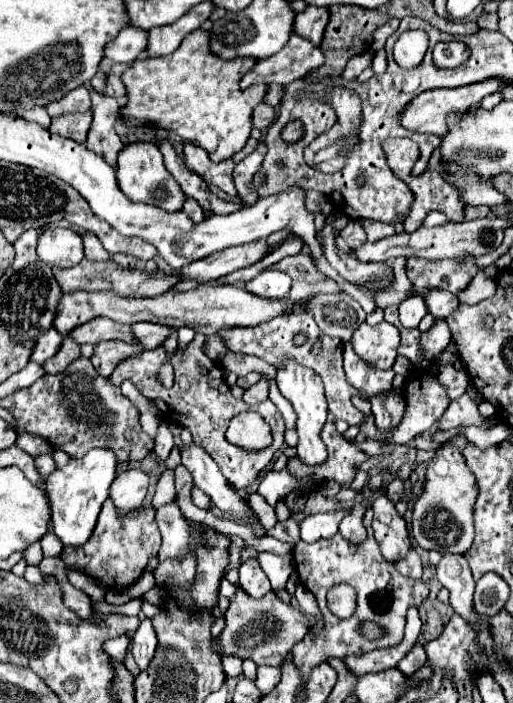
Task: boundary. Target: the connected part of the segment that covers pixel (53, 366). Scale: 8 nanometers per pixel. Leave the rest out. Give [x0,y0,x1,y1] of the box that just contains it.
[43,338,81,374]

